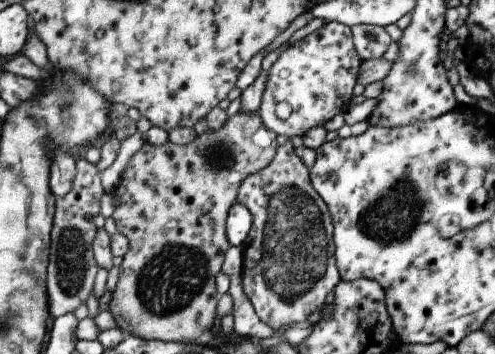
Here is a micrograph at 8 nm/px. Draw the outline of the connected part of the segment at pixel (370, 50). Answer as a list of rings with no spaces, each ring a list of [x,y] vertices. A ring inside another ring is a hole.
[[[356,24],[349,28],[355,52],[362,61],[380,59],[391,41],[384,28],[380,26]]]

